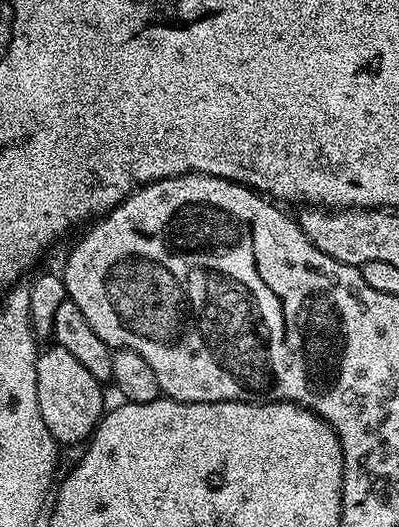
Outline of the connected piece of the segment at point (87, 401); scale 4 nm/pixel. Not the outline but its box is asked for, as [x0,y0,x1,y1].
[37,345,105,444]

